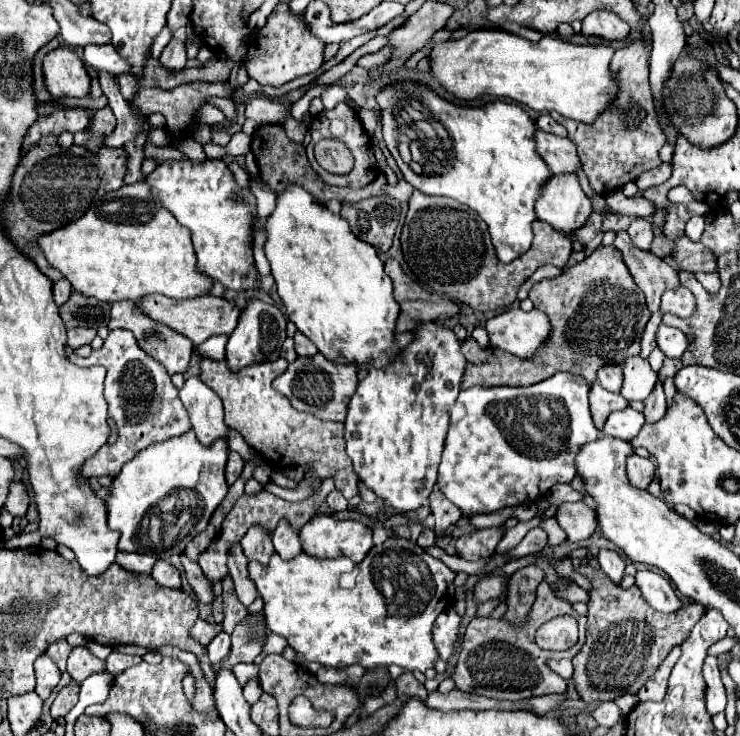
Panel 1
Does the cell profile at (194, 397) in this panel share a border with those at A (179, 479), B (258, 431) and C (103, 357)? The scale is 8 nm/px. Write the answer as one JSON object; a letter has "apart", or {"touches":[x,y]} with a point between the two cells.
{"A":{"touches":[202,443]},"B":{"touches":[218,397]},"C":{"touches":[185,409]}}

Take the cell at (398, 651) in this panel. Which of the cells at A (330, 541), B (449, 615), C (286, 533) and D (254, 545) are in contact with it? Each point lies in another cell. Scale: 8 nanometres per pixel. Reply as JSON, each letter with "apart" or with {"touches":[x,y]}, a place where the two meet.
{"A":{"touches":[364,557]},"B":{"touches":[431,632]},"C":{"touches":[289,559]},"D":{"touches":[261,563]}}

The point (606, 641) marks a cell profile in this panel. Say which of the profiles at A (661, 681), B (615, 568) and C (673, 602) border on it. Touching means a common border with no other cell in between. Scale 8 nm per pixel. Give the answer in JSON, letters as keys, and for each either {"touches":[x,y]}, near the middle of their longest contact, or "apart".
{"A":{"touches":[658,667]},"B":{"touches":[608,577]},"C":{"touches":[653,607]}}

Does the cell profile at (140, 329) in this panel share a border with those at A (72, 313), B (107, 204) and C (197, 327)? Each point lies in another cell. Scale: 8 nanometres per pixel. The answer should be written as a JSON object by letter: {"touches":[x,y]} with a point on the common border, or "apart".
{"A":{"touches":[109,315]},"B":{"touches":[124,300]},"C":{"touches":[164,323]}}

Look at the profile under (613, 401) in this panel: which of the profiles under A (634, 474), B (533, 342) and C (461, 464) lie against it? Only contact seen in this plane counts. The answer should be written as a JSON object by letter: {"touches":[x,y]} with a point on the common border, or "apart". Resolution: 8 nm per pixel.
{"A":"apart","B":"apart","C":{"touches":[590,410]}}

